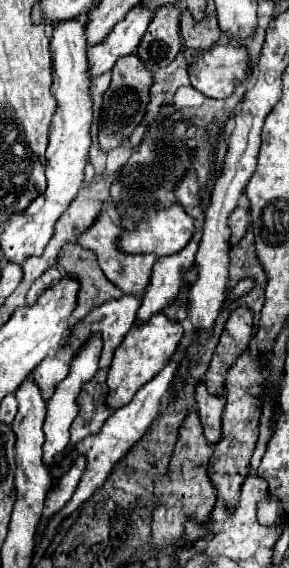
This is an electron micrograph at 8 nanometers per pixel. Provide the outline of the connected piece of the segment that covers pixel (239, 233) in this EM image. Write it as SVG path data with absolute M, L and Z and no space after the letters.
M238 205L238 207L232 211L230 219L228 219L228 227L230 227L230 231L232 231L232 237L230 237L230 243L232 243L232 245L238 243L238 241L244 237L248 225L250 225L248 207L246 207L246 205Z

